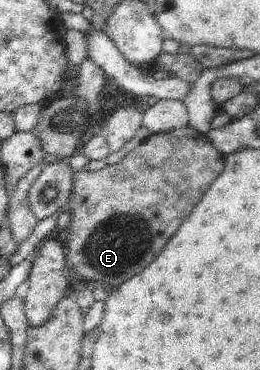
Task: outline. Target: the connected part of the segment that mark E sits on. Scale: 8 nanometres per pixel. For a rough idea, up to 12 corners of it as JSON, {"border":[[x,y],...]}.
{"border":[[191,126],[73,175],[74,279],[117,288],[225,168]]}

